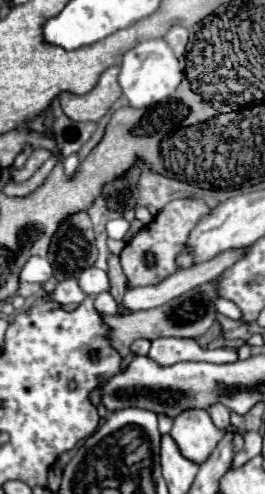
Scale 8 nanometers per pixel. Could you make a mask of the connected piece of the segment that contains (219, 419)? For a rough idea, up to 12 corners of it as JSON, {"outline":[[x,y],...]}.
{"outline":[[216,403],[208,409],[218,429],[230,425],[230,409]]}

